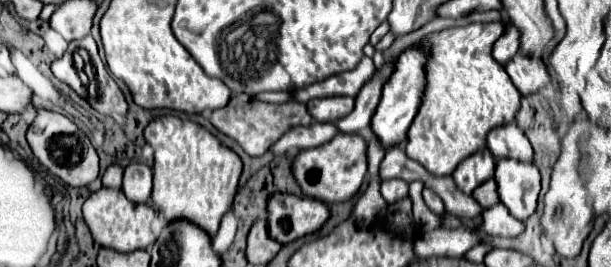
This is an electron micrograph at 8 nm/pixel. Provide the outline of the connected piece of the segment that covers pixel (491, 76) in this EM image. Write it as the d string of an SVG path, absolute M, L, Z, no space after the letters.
M496 21L496 23L470 23L466 27L452 27L424 37L424 45L428 47L428 61L426 61L428 85L424 91L420 111L408 131L406 155L418 161L428 173L436 177L452 175L460 161L464 161L474 151L486 147L486 135L490 129L510 123L520 109L518 89L514 89L514 83L510 81L504 67L492 57L492 45L502 31L504 25Z

